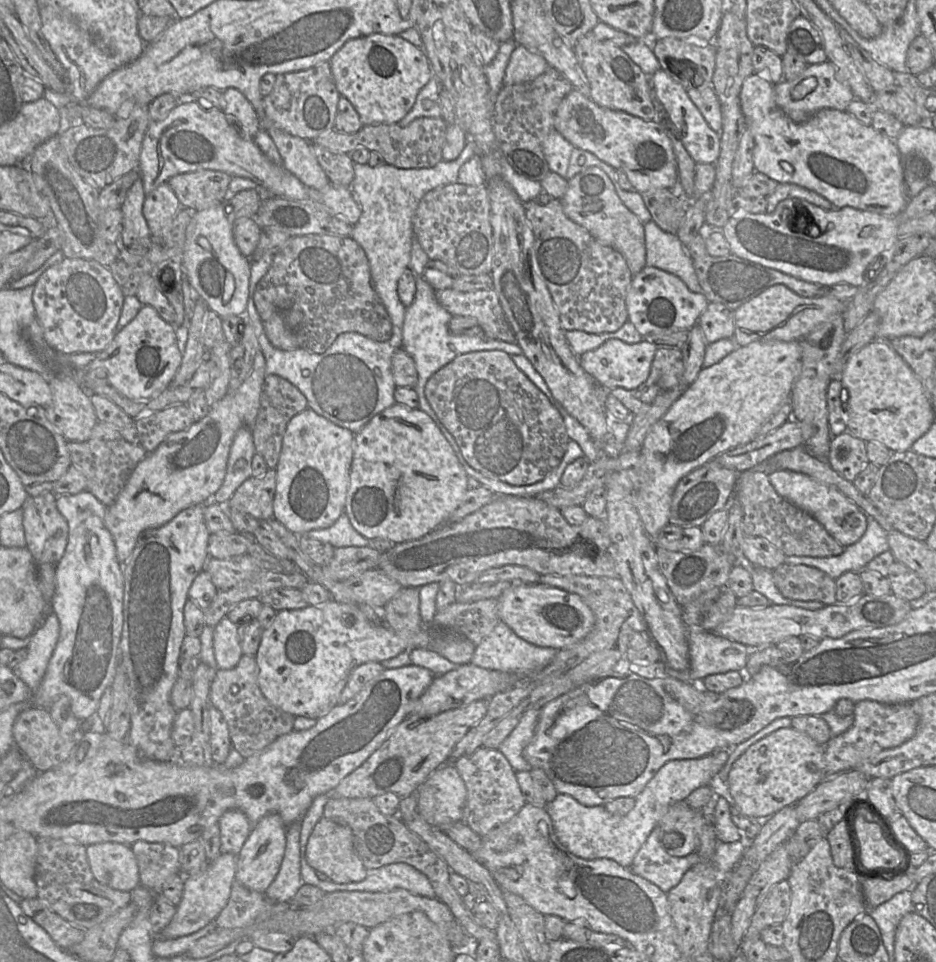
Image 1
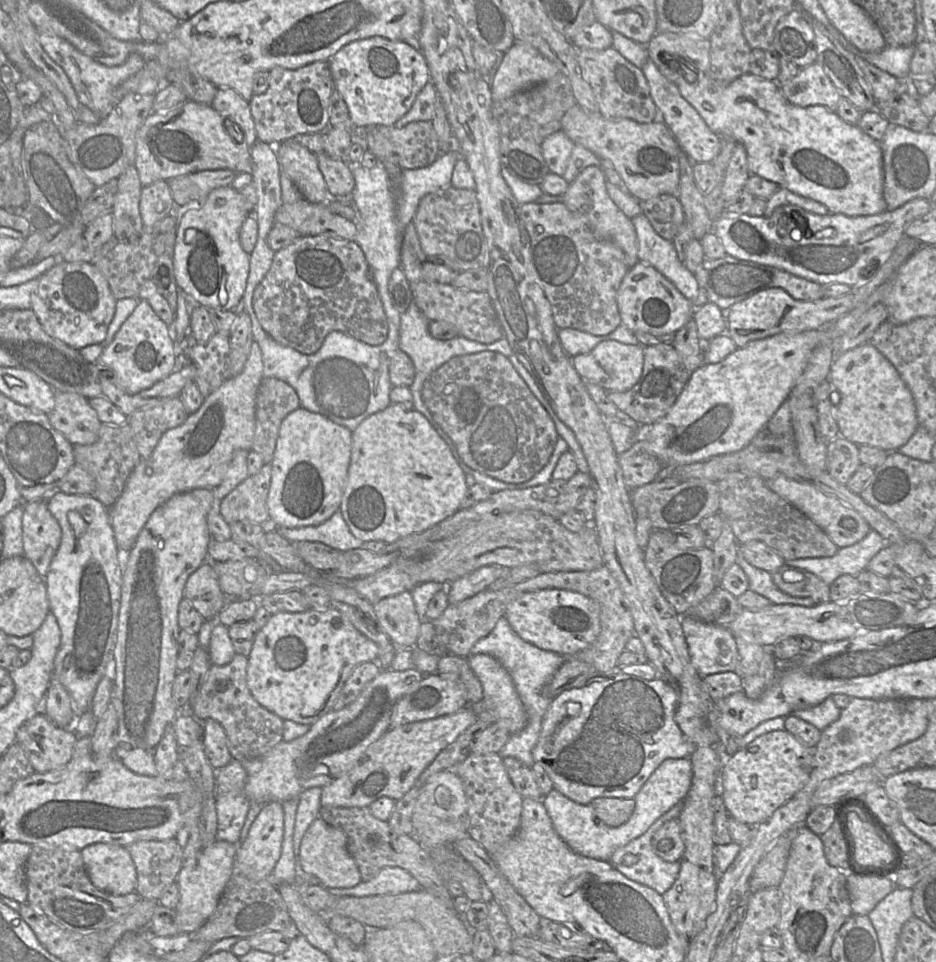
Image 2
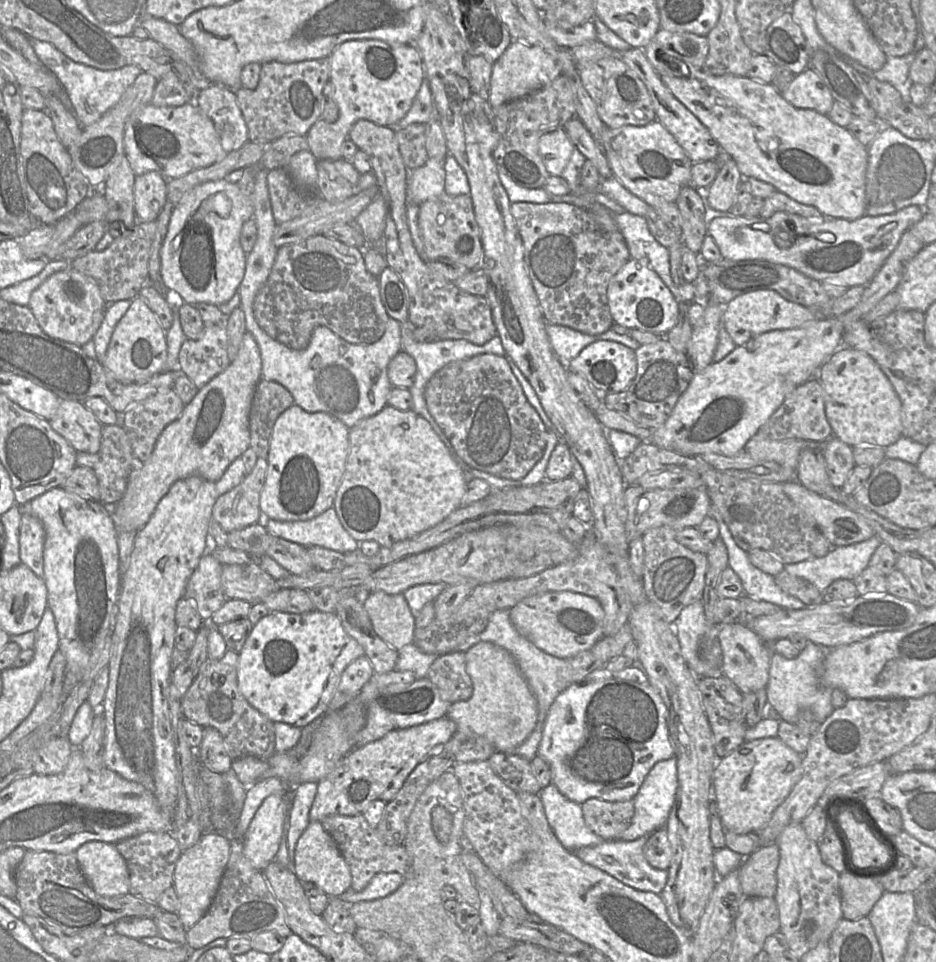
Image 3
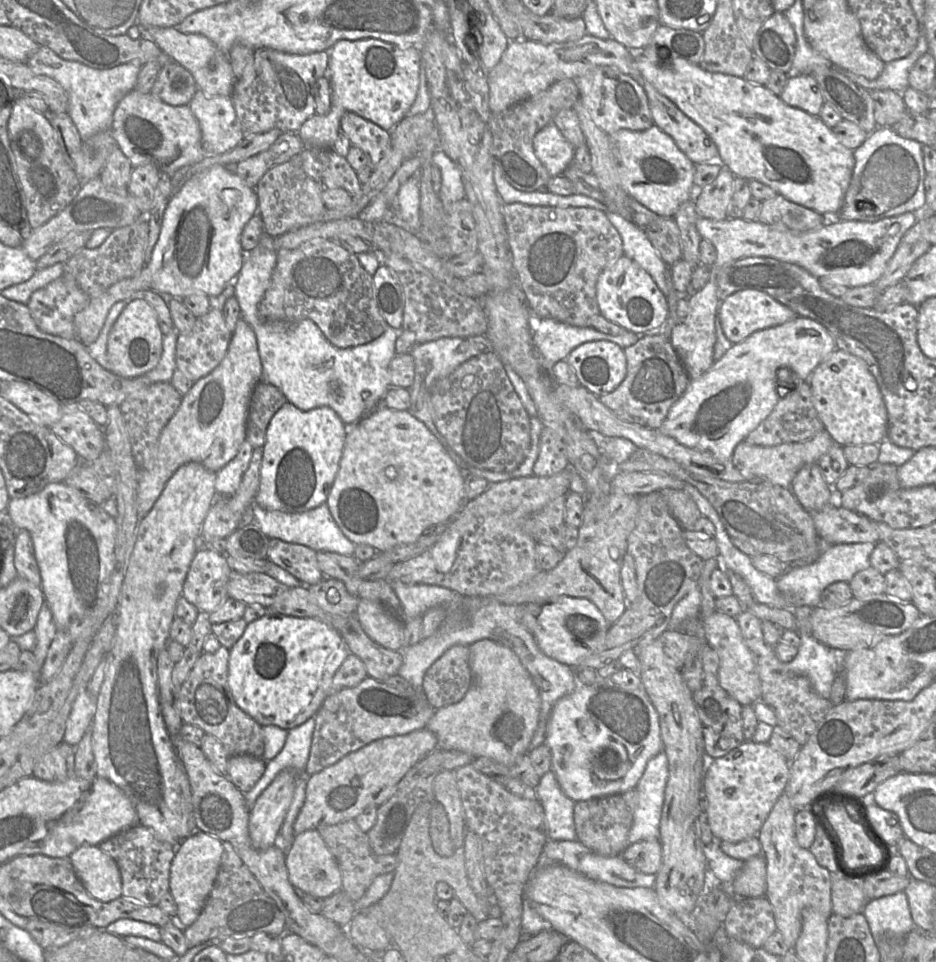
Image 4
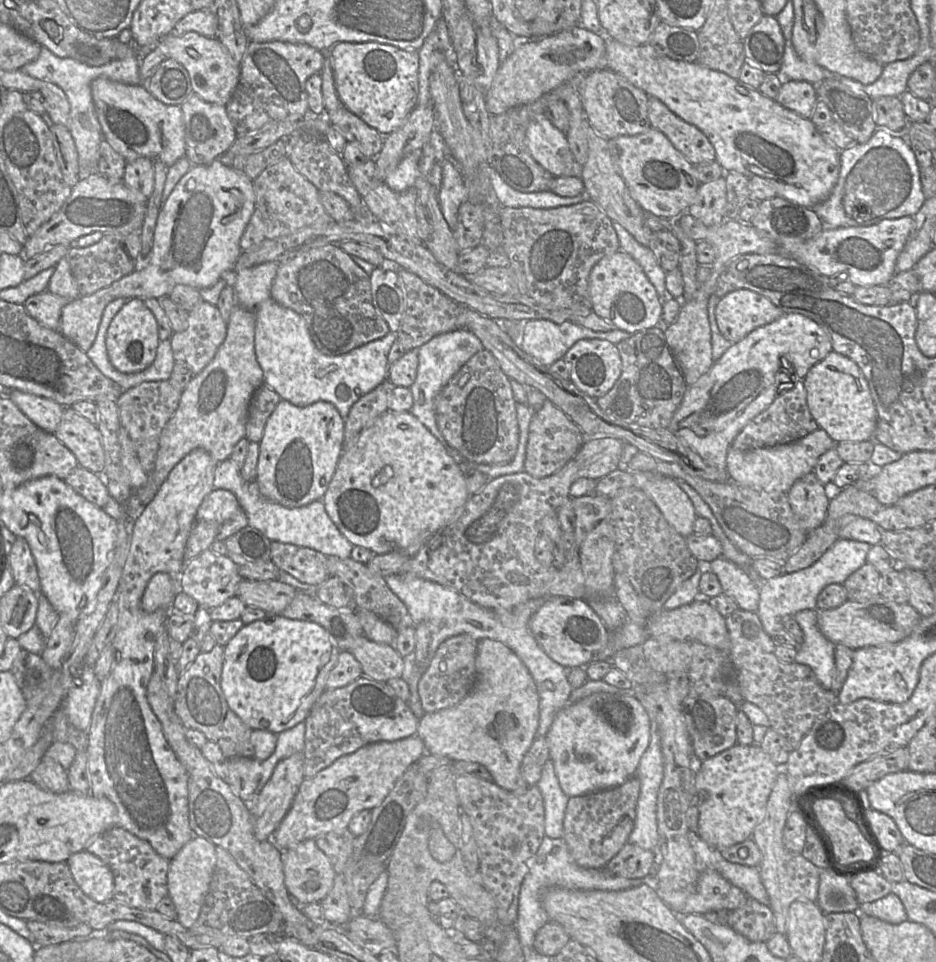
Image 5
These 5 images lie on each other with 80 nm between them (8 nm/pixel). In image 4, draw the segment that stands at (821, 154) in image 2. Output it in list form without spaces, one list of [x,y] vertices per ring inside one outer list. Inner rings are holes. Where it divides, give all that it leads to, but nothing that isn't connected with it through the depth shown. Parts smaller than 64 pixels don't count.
[[[631,52],[642,77],[712,139],[722,168],[729,169],[736,177],[754,179],[768,185],[787,200],[825,216],[825,221],[836,221],[835,216],[843,205],[851,181],[855,165],[854,150],[841,144],[819,116],[787,105],[765,85],[751,83],[744,77],[709,72],[682,58],[674,59],[670,67],[659,67],[647,60],[642,52]]]

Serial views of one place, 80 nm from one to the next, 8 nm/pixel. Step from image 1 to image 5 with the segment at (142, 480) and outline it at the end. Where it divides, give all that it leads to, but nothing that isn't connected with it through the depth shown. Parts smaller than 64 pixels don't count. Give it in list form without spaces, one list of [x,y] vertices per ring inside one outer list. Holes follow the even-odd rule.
[[[236,304],[227,322],[225,340],[210,363],[181,392],[179,405],[161,433],[154,470],[143,489],[135,491],[143,506],[154,498],[170,471],[192,450],[204,449],[220,463],[229,459],[234,446],[245,438],[252,396],[264,384],[255,354],[255,326],[254,312]]]

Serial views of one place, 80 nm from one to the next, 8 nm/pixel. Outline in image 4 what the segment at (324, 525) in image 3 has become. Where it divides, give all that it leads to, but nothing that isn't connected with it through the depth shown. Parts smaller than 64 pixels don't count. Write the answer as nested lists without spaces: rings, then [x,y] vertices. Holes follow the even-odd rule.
[[[256,502],[251,507],[254,514],[254,524],[270,539],[278,538],[285,542],[308,546],[315,551],[334,552],[354,557],[356,545],[343,534],[334,521],[326,503],[322,503],[311,510],[297,513],[266,510]]]

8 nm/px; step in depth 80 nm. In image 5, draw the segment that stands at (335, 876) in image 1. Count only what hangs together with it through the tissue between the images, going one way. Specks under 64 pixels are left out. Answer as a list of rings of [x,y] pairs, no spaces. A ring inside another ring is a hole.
[[[315,839],[282,851],[282,861],[285,886],[298,909],[322,901],[331,891],[337,873]]]

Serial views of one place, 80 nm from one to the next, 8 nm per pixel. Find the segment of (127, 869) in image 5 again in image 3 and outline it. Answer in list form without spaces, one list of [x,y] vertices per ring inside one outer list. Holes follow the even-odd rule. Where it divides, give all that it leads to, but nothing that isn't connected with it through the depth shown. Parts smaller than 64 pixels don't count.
[[[144,832],[117,842],[115,848],[124,858],[129,872],[129,893],[157,903],[164,891],[173,885],[173,875],[182,850],[170,832]]]

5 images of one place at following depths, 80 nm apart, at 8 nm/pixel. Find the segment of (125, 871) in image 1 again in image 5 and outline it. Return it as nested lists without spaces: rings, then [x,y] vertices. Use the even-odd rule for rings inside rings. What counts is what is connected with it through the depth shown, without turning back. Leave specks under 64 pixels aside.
[[[84,849],[70,855],[66,862],[74,881],[89,898],[96,902],[112,899],[113,874],[101,859]]]

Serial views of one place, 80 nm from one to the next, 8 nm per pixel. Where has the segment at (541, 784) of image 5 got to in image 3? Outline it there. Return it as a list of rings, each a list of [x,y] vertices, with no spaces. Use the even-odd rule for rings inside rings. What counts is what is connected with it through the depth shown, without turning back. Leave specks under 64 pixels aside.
[[[554,783],[541,788],[539,796],[551,829],[566,849],[576,850],[605,841],[586,826],[581,805],[565,797]]]

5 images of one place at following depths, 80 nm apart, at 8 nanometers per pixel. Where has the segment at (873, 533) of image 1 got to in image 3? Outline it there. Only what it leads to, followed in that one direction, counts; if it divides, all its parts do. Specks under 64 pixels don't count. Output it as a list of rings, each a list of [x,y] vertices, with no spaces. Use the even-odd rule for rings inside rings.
[[[874,535],[863,542],[832,547],[826,556],[786,564],[784,571],[812,583],[823,593],[834,581],[854,580],[861,574],[869,566],[869,561],[881,542]]]

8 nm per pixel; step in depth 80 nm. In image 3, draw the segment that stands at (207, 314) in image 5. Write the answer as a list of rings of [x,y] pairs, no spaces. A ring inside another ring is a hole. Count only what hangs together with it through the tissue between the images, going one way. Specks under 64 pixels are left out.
[[[225,324],[205,325],[197,339],[185,339],[178,354],[179,369],[198,389],[230,364]]]

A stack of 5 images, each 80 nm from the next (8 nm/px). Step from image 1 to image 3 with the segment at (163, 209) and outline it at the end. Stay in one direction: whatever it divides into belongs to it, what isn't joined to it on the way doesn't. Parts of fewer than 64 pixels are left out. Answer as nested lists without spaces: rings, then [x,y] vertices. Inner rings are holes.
[[[150,171],[135,177],[134,209],[138,222],[155,221],[167,202],[167,179]]]

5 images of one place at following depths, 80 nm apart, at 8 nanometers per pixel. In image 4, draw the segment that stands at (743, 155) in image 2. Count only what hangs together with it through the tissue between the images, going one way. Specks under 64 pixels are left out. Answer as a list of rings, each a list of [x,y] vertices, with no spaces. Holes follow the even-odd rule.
[[[724,167],[712,182],[696,190],[693,201],[696,213],[700,218],[714,221],[727,218],[734,179],[735,175]]]

